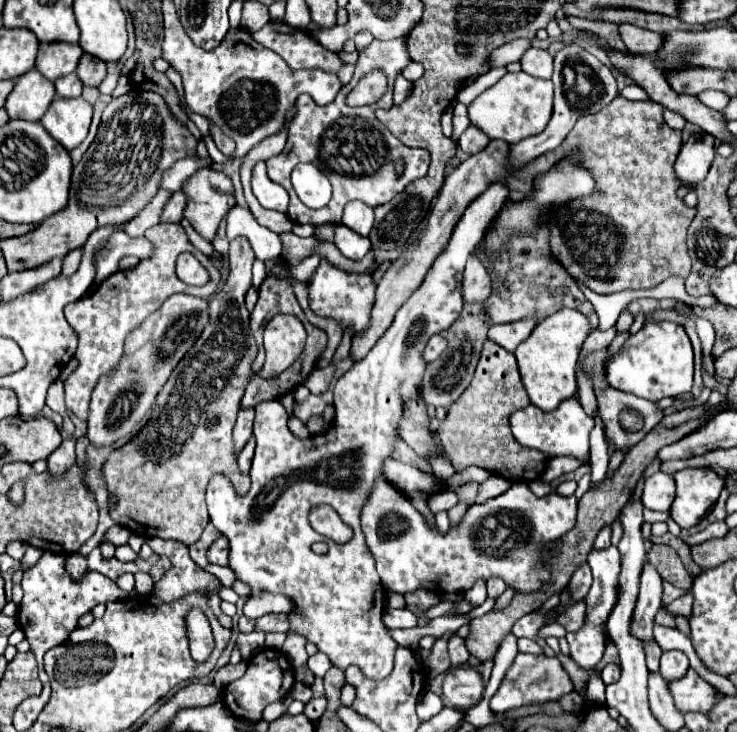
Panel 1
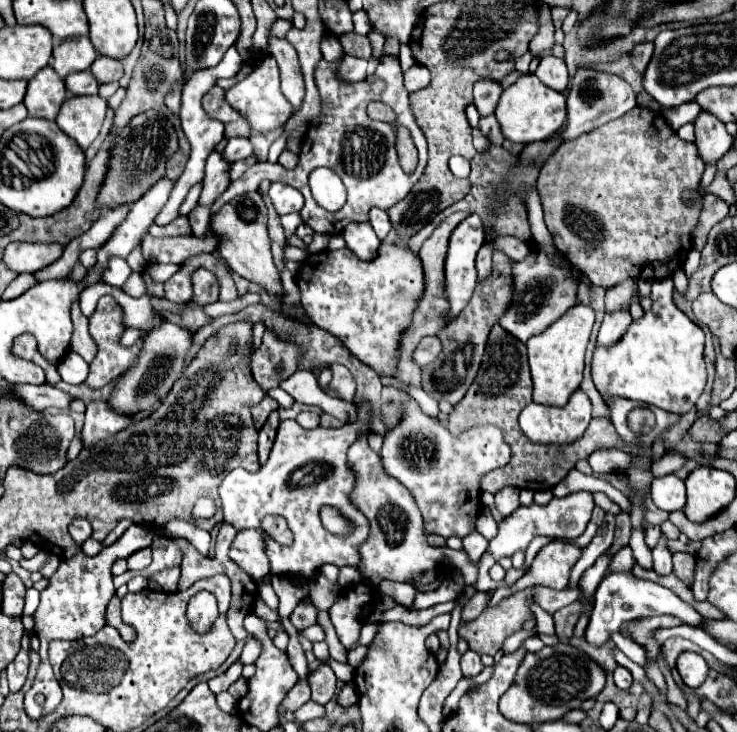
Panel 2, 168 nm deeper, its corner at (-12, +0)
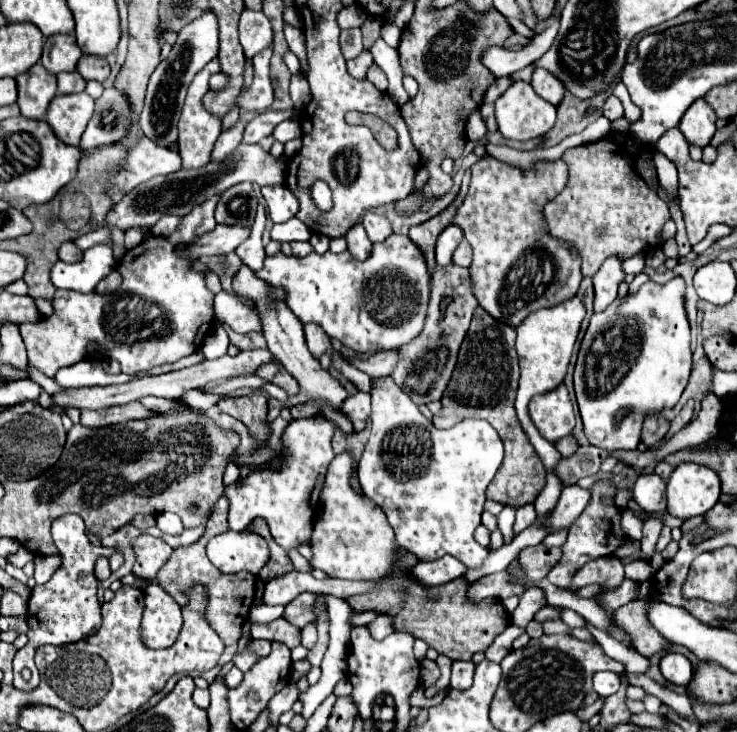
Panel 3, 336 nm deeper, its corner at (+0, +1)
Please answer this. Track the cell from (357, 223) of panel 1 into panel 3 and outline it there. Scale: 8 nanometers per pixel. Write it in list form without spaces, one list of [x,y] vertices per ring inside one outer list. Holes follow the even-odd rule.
[[[366,212],[364,218],[362,218],[362,226],[368,234],[368,238],[372,242],[382,242],[386,240],[390,234],[392,234],[392,228],[390,228],[390,222],[374,212]]]

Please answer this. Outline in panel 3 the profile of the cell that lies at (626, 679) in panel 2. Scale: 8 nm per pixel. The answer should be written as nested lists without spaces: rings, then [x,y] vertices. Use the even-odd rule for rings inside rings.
[[[596,672],[596,676],[594,676],[594,690],[602,698],[616,694],[618,688],[620,688],[620,676],[618,674],[614,674],[614,672]]]

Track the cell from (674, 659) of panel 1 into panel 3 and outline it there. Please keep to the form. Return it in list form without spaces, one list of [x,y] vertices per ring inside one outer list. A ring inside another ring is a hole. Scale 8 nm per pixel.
[[[678,652],[666,654],[660,660],[660,670],[662,670],[662,676],[668,682],[680,684],[680,686],[686,686],[692,680],[692,674],[694,674],[690,660],[684,654],[678,654]]]

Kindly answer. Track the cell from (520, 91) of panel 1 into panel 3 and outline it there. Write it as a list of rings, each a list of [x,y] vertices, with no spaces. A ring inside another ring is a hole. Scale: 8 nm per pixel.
[[[516,80],[510,84],[510,88],[496,100],[496,122],[498,130],[504,138],[510,140],[530,140],[544,136],[556,122],[556,106],[548,104],[548,100],[542,100],[534,88],[528,82]]]

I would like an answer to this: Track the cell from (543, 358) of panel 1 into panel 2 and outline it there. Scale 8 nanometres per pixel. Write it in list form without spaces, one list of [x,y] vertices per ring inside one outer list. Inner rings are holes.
[[[574,305],[556,323],[540,335],[526,341],[532,371],[532,399],[544,405],[566,405],[568,397],[580,387],[584,371],[584,353],[594,325],[594,311],[586,305]]]

